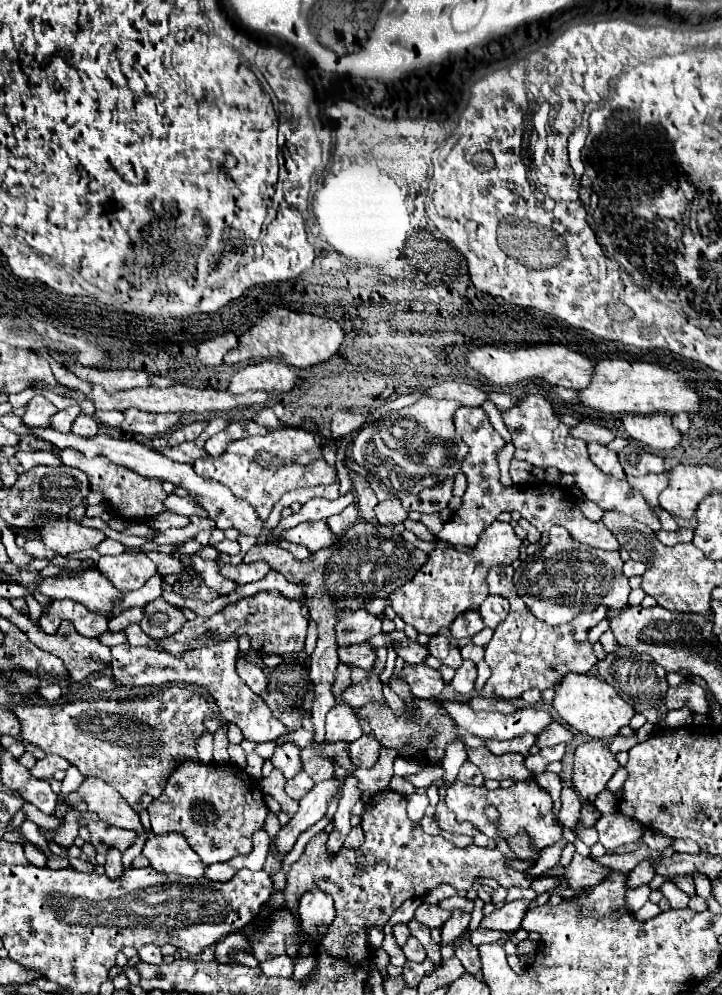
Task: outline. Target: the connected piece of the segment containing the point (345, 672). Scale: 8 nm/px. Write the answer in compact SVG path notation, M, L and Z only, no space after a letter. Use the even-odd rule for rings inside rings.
M340 664L340 666L338 666L338 684L332 688L334 698L336 698L338 704L344 704L344 700L342 700L342 692L344 692L348 686L352 686L352 684L354 684L354 680L352 680L352 668Z

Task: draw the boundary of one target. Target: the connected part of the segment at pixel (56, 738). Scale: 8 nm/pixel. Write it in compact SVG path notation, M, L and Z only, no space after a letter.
M170 686L170 688L166 688L166 690L158 692L158 694L150 694L150 696L144 696L144 698L134 696L134 698L124 698L124 700L78 700L78 702L66 702L66 704L54 704L54 706L30 706L30 704L20 704L20 706L12 708L12 712L14 712L16 718L20 720L20 726L22 726L20 736L22 736L24 742L30 742L30 744L42 748L46 754L58 754L58 756L66 758L66 760L68 760L72 766L76 766L84 776L96 776L96 778L104 780L106 784L110 784L112 788L116 788L116 790L122 794L122 798L124 798L134 810L138 810L138 812L146 810L148 804L150 804L154 798L158 798L158 796L162 794L164 778L172 772L172 766L174 766L174 764L178 766L184 758L196 760L196 750L194 750L192 742L202 736L204 718L214 718L214 712L212 712L212 708L210 708L210 702L208 702L204 696L194 694L194 692L188 690L188 688L178 688L178 686Z

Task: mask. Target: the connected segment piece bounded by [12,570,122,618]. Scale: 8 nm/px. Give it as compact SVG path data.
M88 570L76 578L52 576L52 578L40 580L38 572L20 572L12 578L24 582L26 586L34 586L36 592L42 592L52 600L70 598L106 618L108 618L108 612L110 612L114 600L122 596L122 592L116 590L98 570Z

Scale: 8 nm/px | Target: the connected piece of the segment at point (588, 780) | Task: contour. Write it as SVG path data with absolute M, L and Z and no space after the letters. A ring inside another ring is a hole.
M592 740L578 746L574 752L576 790L584 798L600 794L618 768L620 764L608 750L608 744L604 740Z

